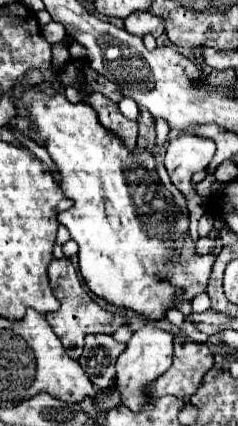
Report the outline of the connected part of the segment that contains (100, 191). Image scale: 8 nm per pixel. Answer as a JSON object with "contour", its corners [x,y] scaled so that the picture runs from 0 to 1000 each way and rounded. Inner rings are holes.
{"contour":[[[189,167],[189,181],[223,190],[231,228],[164,214],[155,200],[97,214],[71,237],[71,265],[113,265],[147,289],[147,312],[197,331],[197,354],[231,387],[256,397],[256,439],[282,462],[315,477],[298,491],[248,500],[248,523],[265,523],[298,561],[332,575],[332,631],[366,674],[450,711],[483,721],[525,721],[567,730],[618,754],[668,754],[710,725],[735,725],[735,707],[811,707],[828,692],[870,683],[870,660],[903,617],[903,599],[828,599],[819,566],[794,552],[794,514],[769,505],[752,481],[727,472],[727,458],[676,430],[651,401],[643,359],[567,345],[534,350],[517,331],[450,308],[382,246],[366,242],[290,242],[265,204],[248,204],[231,176]]]}

